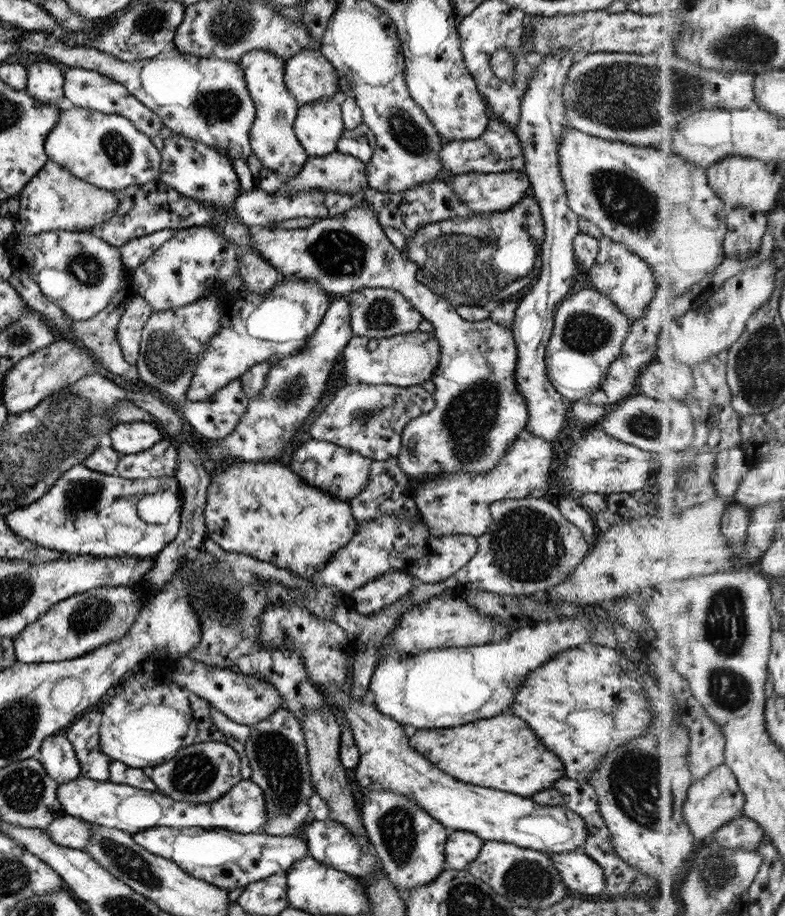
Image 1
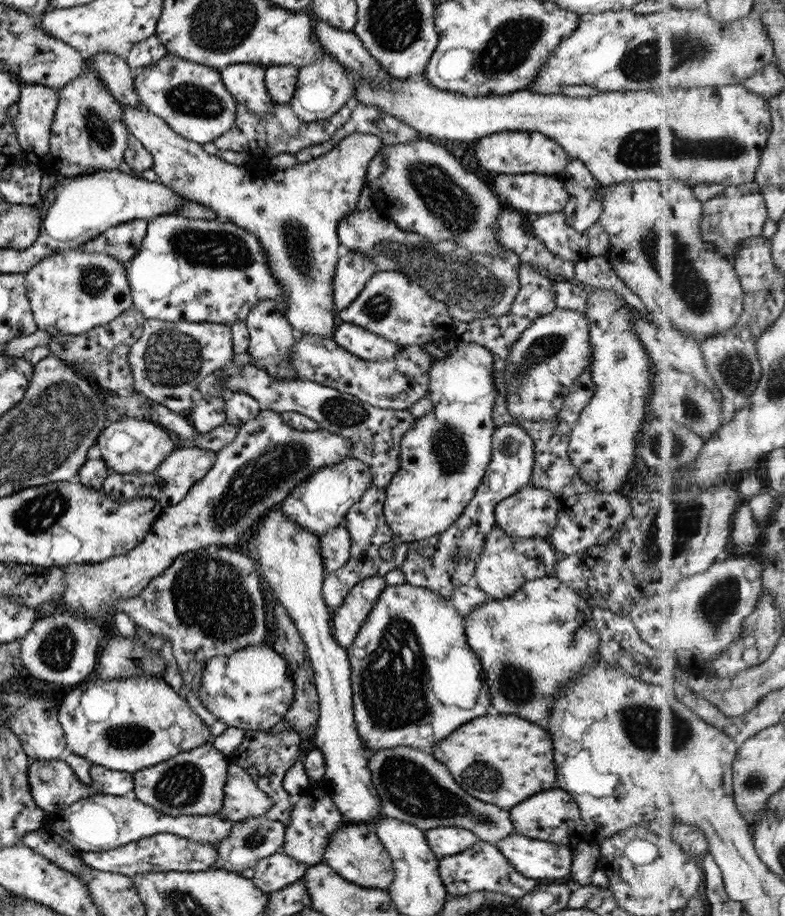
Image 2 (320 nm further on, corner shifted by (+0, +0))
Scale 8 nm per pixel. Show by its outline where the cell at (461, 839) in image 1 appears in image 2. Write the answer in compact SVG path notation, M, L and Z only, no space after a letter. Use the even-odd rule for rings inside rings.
M453 826L425 830L424 836L429 850L438 858L463 852L478 841L473 832Z

